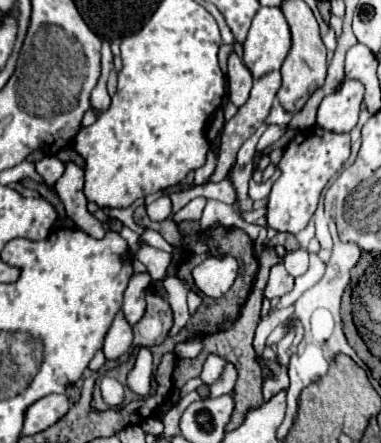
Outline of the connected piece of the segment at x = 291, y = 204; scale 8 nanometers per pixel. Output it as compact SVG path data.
M320 126L296 132L278 164L282 174L274 182L272 192L268 196L268 214L266 214L268 228L290 234L298 234L300 230L304 230L318 206L318 198L324 186L342 168L348 156L350 156L350 134L328 132Z

